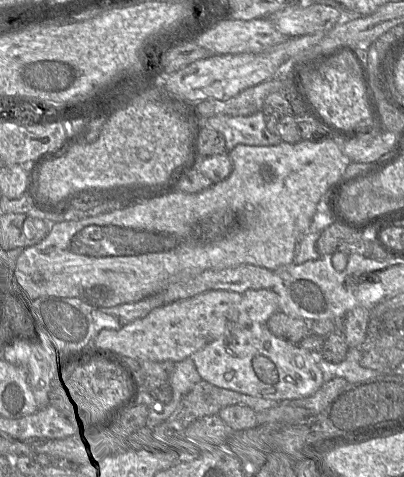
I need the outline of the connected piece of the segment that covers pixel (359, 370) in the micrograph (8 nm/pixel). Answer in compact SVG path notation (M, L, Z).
M360 345L349 348L345 359L339 363L327 362L318 356L318 365L323 372L324 380L344 378L348 384L358 384L380 375L382 372L361 365Z

